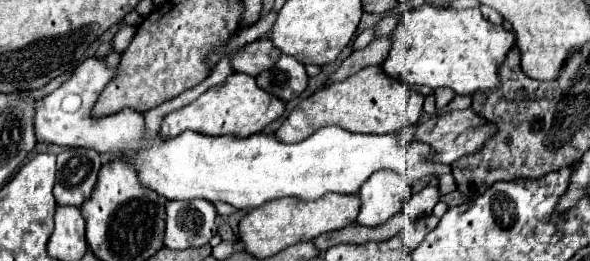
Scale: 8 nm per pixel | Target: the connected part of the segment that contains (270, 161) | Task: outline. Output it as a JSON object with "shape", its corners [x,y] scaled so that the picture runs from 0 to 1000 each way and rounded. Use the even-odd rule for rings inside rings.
{"shape":[[[180,218],[142,226],[122,287],[81,372],[64,387],[58,494],[64,540],[146,563],[166,586],[200,579],[224,640],[231,640],[241,709],[254,716],[268,747],[298,770],[353,762],[380,770],[400,801],[431,801],[451,770],[475,755],[539,762],[553,739],[597,747],[607,739],[614,701],[641,648],[664,648],[688,670],[695,701],[719,670],[749,670],[761,659],[754,632],[739,632],[719,602],[729,571],[698,540],[692,571],[681,571],[675,517],[610,517],[576,494],[569,479],[546,487],[508,548],[478,548],[468,517],[431,510],[420,525],[393,517],[336,517],[332,502],[312,502],[308,517],[261,533],[247,517],[244,433],[227,418],[207,418],[183,448],[159,448],[156,410],[166,387],[173,341],[200,287],[200,257],[183,257]]]}

